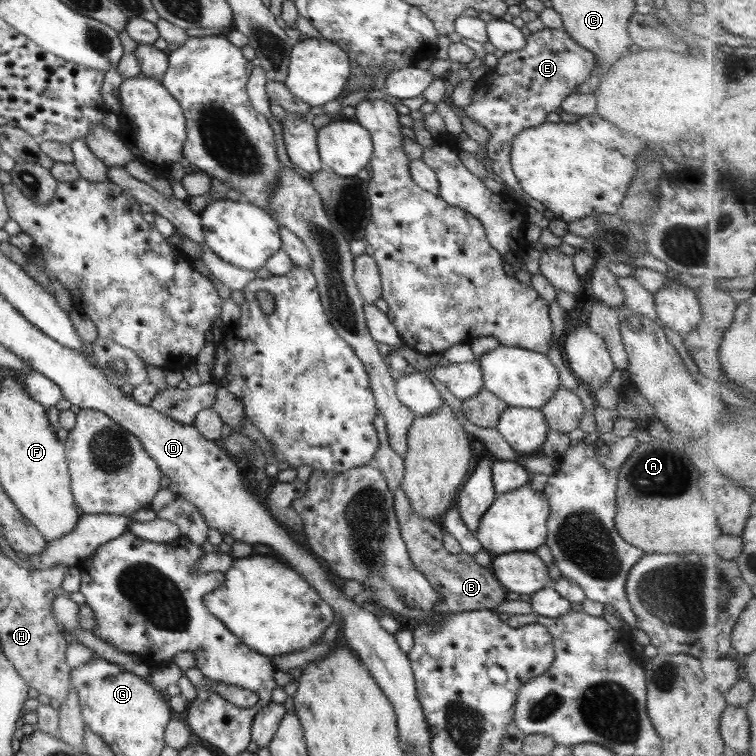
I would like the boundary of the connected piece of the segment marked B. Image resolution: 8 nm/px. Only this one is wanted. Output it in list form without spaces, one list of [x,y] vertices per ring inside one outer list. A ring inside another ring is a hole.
[[[398,487],[393,495],[400,533],[407,546],[410,560],[438,593],[439,599],[433,609],[438,614],[482,609],[498,612],[496,608],[507,601],[507,590],[495,577],[490,566],[484,567],[476,563],[474,557],[464,551],[458,554],[449,553],[443,545],[444,530],[442,526],[418,516],[412,510],[410,501],[401,487]]]

